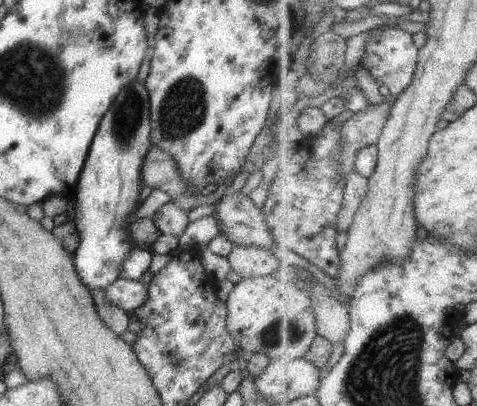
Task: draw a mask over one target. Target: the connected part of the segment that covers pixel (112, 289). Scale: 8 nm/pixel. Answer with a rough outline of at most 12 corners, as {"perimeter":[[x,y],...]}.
{"perimeter":[[117,279],[102,288],[104,300],[124,312],[146,300],[140,280]]}

